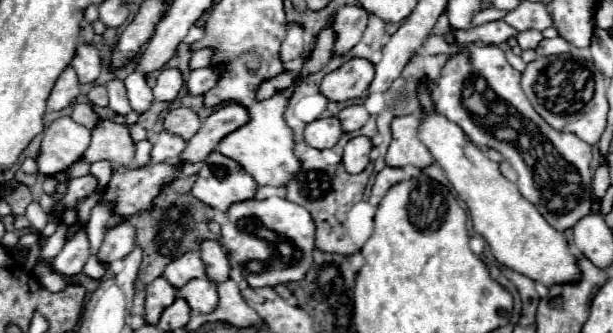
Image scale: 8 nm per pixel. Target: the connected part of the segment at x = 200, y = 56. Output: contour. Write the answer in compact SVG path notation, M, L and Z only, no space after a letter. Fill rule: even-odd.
M201 49L201 51L195 51L189 59L189 69L201 69L201 67L207 67L209 65L209 59L211 59L213 51L211 49Z

